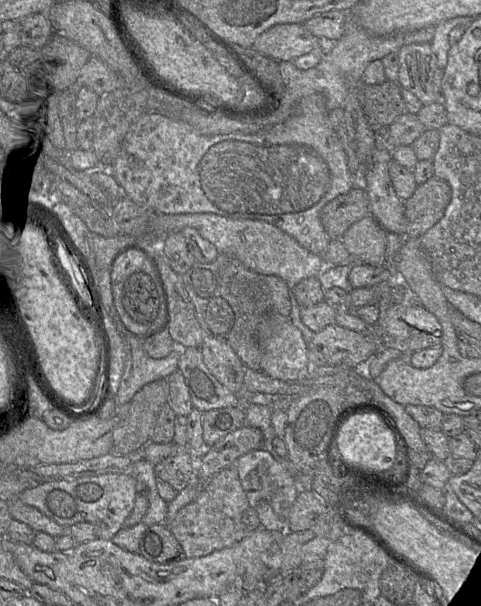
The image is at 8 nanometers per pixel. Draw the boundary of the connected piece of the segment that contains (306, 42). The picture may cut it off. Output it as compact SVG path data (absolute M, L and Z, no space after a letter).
M279 24L261 33L254 41L252 48L276 61L294 61L320 46L320 40L311 34L304 24Z

